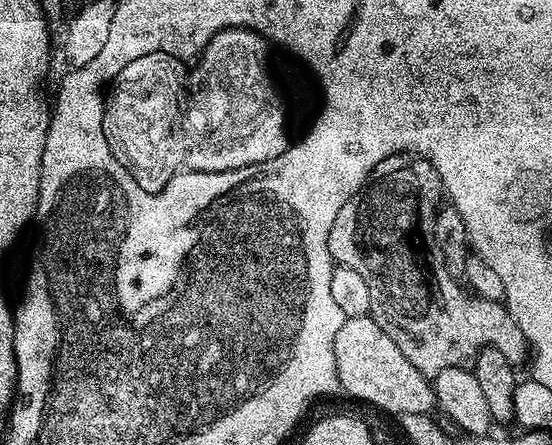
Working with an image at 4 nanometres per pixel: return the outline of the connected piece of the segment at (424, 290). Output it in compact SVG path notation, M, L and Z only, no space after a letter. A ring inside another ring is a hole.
M407 153L386 157L372 170L358 193L338 209L338 217L334 217L334 225L330 225L328 238L332 262L358 269L370 289L372 320L390 341L394 341L394 345L398 345L398 349L402 349L402 353L406 353L406 361L410 361L418 373L435 377L442 373L442 369L471 368L478 353L486 347L499 349L513 366L520 367L527 362L530 348L508 307L503 302L495 303L469 293L458 282L457 276L446 269L446 261L434 237L439 199L442 199L440 178L430 161Z

